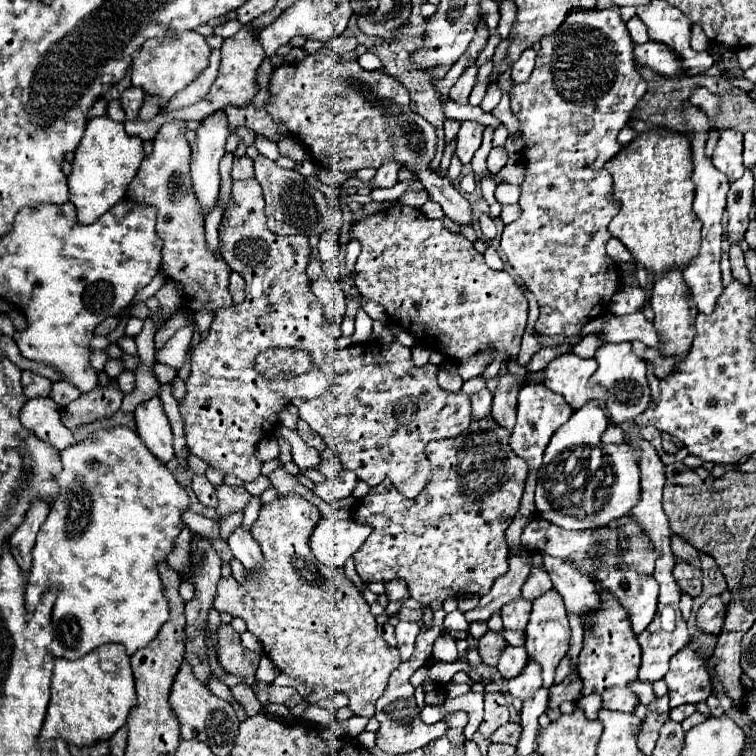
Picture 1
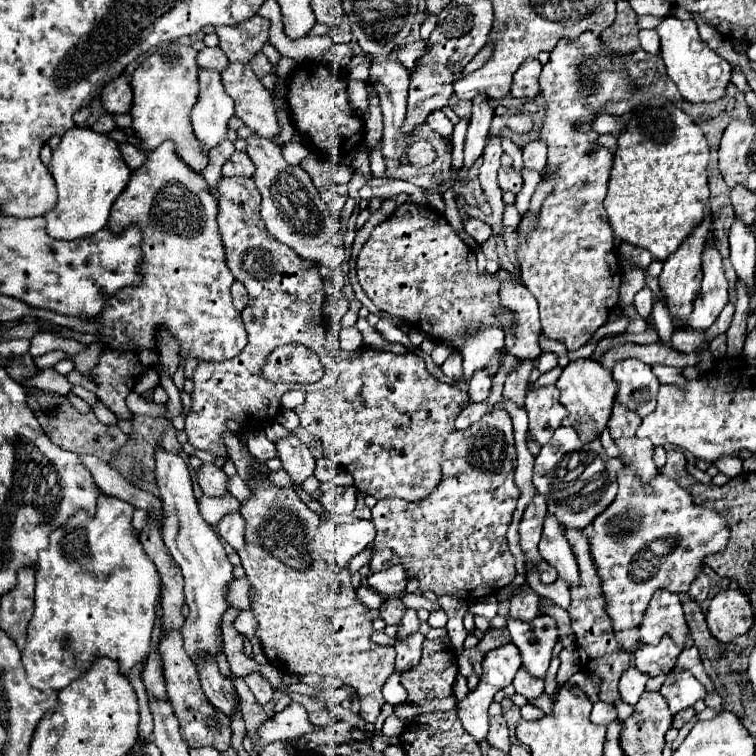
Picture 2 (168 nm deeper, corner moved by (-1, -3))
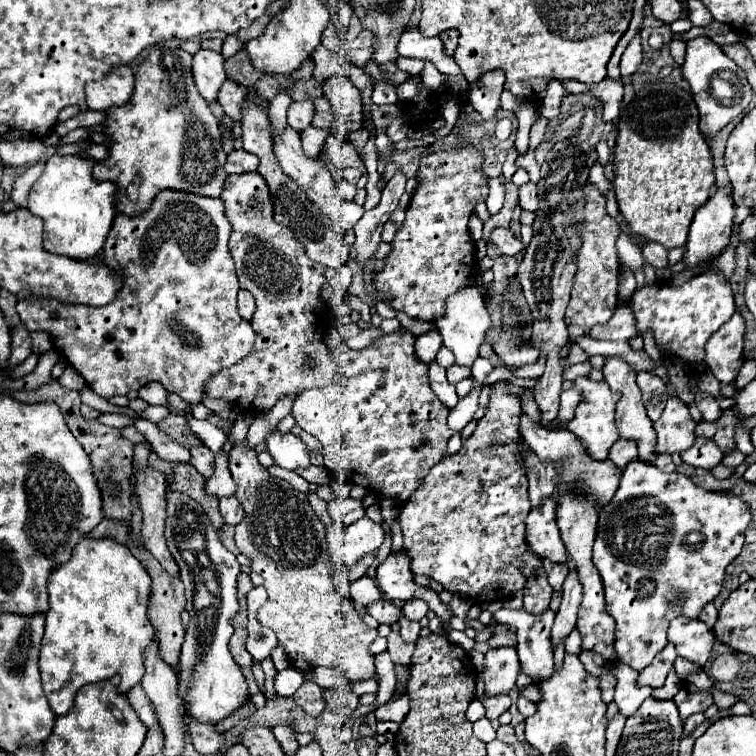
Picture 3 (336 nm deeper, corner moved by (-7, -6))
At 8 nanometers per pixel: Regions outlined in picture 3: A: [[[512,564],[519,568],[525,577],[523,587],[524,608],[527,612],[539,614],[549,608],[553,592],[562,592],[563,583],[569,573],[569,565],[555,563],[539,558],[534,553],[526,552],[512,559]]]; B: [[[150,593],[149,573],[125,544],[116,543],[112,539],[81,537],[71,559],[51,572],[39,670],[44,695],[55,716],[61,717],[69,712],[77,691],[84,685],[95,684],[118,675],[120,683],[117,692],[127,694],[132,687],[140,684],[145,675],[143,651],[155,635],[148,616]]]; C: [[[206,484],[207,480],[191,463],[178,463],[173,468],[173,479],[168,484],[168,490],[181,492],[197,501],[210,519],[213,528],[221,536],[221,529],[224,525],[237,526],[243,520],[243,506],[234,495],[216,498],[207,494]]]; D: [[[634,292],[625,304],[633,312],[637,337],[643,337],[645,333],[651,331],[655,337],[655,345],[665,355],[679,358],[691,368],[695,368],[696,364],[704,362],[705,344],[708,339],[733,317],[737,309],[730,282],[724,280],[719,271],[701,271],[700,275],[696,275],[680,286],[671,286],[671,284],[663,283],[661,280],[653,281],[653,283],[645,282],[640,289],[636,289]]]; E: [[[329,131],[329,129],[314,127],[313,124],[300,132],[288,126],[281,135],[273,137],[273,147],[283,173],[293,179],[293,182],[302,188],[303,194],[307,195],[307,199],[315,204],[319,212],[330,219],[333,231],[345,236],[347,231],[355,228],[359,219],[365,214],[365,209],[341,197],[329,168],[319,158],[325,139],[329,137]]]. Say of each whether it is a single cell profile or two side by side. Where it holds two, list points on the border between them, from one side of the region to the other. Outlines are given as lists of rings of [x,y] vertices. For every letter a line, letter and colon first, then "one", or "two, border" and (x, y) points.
A: two, border (542, 559), (548, 584), (554, 590)
B: one
C: two, border (219, 498), (217, 507), (219, 514), (226, 524)
D: one
E: two, border (300, 132), (299, 138), (304, 152), (308, 156), (318, 158)

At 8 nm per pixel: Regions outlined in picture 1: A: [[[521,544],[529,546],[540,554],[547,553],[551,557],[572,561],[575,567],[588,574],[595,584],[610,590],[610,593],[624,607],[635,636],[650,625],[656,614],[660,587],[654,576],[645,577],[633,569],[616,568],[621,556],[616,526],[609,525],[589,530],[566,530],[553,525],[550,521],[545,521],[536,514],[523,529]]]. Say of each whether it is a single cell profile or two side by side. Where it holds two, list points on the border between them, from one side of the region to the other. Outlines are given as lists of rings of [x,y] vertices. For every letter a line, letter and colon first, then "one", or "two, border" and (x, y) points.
A: one

